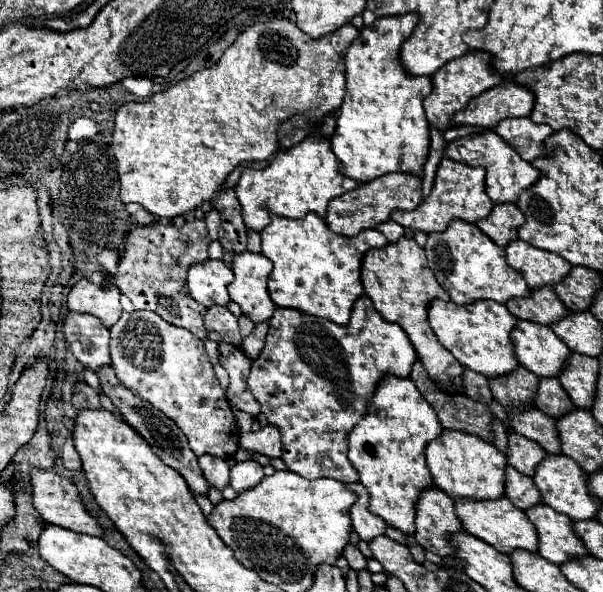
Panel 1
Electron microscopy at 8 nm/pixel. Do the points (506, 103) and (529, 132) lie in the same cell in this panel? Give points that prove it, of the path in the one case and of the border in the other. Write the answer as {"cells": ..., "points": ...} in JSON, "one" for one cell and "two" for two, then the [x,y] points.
{"cells":"two","points":[[493,129],[502,120],[505,120],[506,118],[530,117]]}

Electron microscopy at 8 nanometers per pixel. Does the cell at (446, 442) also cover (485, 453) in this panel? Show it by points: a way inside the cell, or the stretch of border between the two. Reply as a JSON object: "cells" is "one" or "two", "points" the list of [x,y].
{"cells":"one","points":[[449,436]]}

